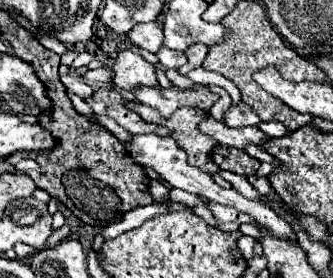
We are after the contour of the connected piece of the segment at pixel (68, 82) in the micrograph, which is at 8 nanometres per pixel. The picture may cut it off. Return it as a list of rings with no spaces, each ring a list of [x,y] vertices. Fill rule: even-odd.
[[[64,74],[64,76],[60,76],[60,82],[66,86],[66,90],[70,90],[72,94],[78,94],[80,98],[88,98],[88,94],[90,94],[90,86],[82,80],[82,76]]]

